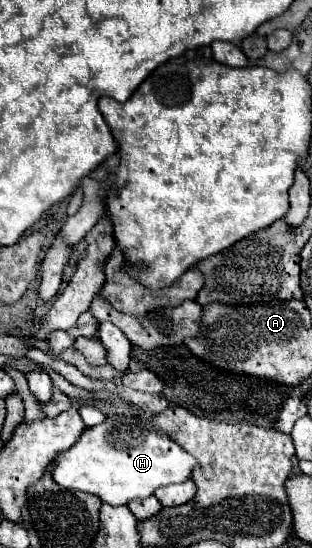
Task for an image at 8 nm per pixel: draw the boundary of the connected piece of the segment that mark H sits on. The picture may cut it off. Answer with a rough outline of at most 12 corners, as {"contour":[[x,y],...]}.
{"contour":[[108,415],[54,457],[52,479],[110,505],[190,479],[152,423]]}

